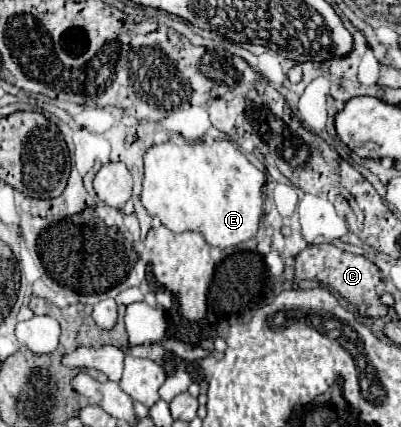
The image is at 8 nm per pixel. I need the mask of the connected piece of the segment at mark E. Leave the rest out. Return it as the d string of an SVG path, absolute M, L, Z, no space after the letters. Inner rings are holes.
M229 139L207 143L167 141L145 155L141 203L173 233L197 231L209 247L232 249L255 237L263 211L265 173L259 171Z

